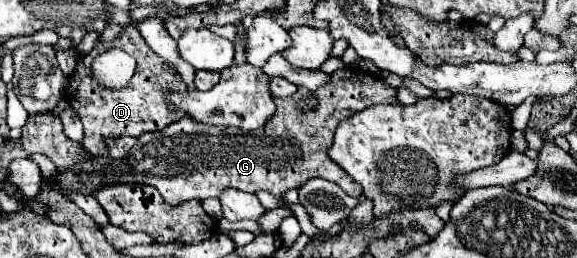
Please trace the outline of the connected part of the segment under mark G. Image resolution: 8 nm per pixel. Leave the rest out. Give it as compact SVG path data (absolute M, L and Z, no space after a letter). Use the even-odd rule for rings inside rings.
M344 67L334 71L332 81L316 89L314 93L298 87L292 97L274 97L274 101L276 115L262 129L250 133L242 129L218 129L212 125L202 125L198 121L190 121L190 117L182 117L166 129L142 133L138 139L108 139L108 157L94 157L88 163L76 165L82 175L60 171L56 181L64 189L82 193L92 193L100 185L112 183L152 185L170 205L178 205L188 199L220 197L222 189L230 187L246 193L256 193L258 189L264 189L276 197L282 197L286 189L300 187L314 177L322 177L340 185L350 197L360 197L362 187L342 167L330 161L328 147L332 145L334 129L346 117L352 117L354 113L370 107L372 101L388 101L396 105L396 89L386 85L378 75L360 73L358 67ZM306 97L314 97L318 101L316 109L298 109L298 103ZM322 161L330 167L322 167Z

